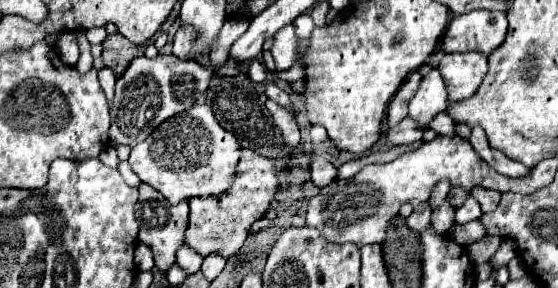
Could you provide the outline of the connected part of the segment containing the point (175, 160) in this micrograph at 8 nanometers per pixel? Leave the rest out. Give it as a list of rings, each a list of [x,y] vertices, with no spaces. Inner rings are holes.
[[[194,104],[190,110],[180,112],[178,116],[172,116],[170,120],[166,120],[166,124],[160,124],[142,144],[134,146],[128,162],[130,162],[132,172],[144,184],[158,190],[170,204],[178,204],[178,202],[190,200],[194,196],[220,196],[220,194],[228,192],[232,186],[234,174],[236,174],[240,150],[242,150],[242,146],[240,146],[238,138],[218,124],[212,108],[208,104]]]

